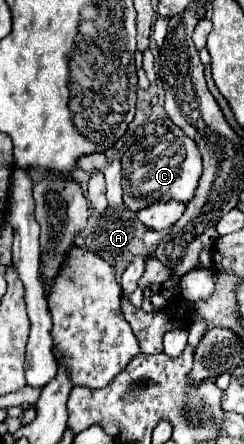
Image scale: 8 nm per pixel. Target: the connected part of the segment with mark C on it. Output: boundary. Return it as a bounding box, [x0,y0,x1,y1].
[123,119,201,211]

